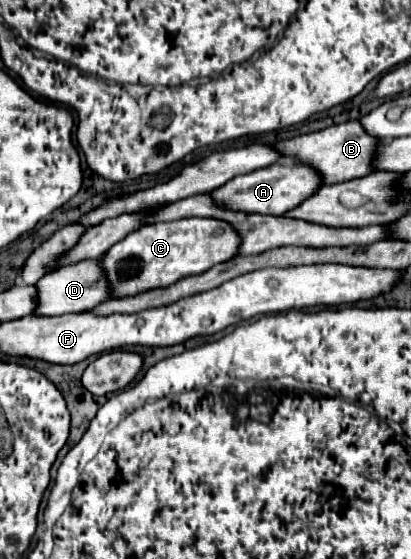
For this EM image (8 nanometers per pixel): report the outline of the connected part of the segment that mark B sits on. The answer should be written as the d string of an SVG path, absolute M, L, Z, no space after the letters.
M359 121L331 125L323 131L299 135L289 141L277 141L277 149L281 149L281 153L285 153L287 157L295 161L309 161L313 163L313 169L321 169L321 177L325 177L325 185L349 181L349 179L365 177L373 173L371 161L375 157L375 145L377 145L377 139L367 135Z

